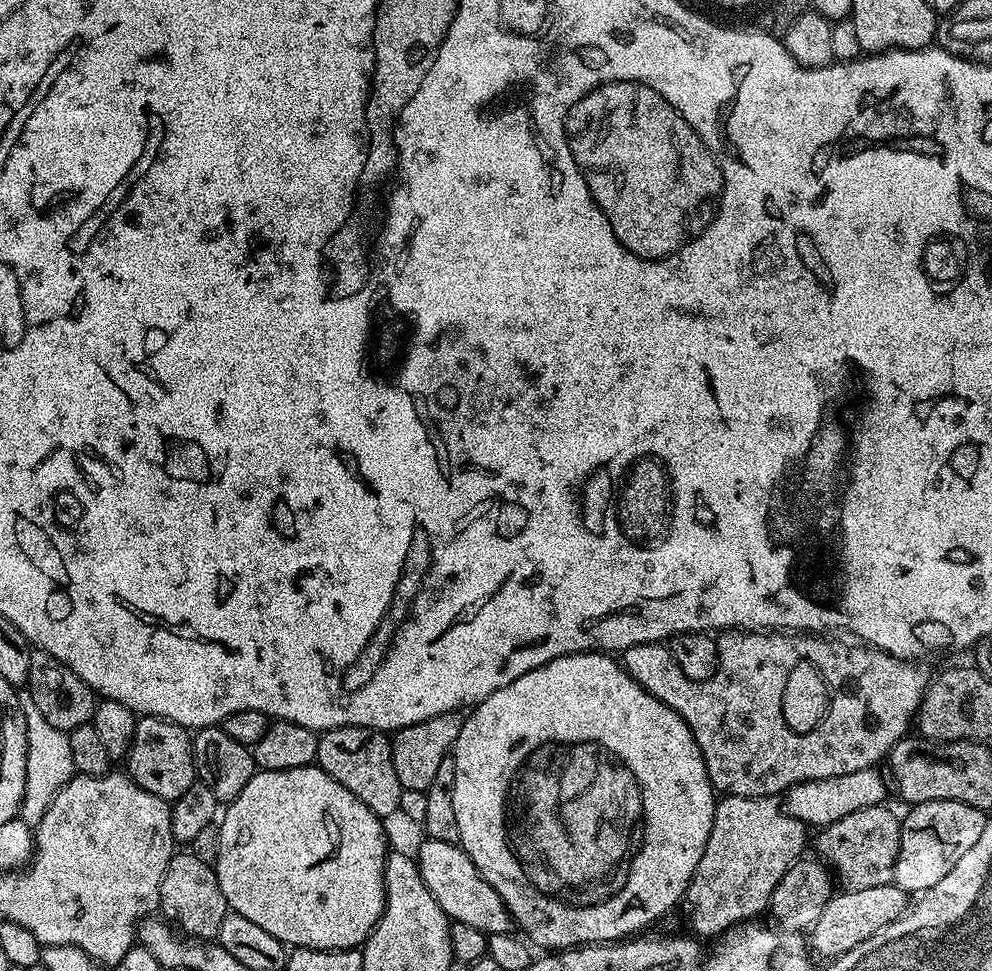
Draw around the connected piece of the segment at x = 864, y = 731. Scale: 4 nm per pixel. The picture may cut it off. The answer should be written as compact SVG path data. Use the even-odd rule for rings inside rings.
M725 630L715 637L718 646L718 666L708 680L691 680L678 670L678 662L670 654L663 643L639 644L630 646L622 654L624 668L647 692L658 698L666 706L670 706L690 726L698 746L702 750L702 758L706 762L708 777L713 789L724 796L767 796L779 797L796 784L810 782L818 778L838 778L838 774L854 774L854 770L876 768L887 757L894 745L909 735L908 727L912 728L917 719L917 712L927 690L930 673L923 668L923 663L902 660L899 656L891 656L881 652L879 648L861 646L859 643L847 644L844 640L827 640L824 634L781 634L776 630L750 632L747 630Z

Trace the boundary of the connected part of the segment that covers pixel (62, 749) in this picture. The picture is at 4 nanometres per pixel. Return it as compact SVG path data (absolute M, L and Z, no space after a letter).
M27 690L19 693L20 709L26 718L26 738L28 753L26 754L26 790L20 803L19 819L29 826L40 823L46 814L50 802L67 786L76 772L74 758L70 758L70 742L68 733L50 726L46 718L42 718L38 706L34 706L34 698Z

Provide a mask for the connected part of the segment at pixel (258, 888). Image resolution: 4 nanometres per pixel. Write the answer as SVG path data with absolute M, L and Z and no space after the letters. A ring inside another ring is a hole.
M319 766L273 772L257 770L250 782L242 786L242 794L238 794L238 798L234 798L223 809L219 824L220 849L216 852L214 867L218 886L222 886L222 894L231 911L242 914L242 918L250 918L250 922L262 926L266 934L274 934L274 938L278 938L281 944L292 948L321 948L327 952L360 948L374 931L381 914L384 913L384 857L390 851L390 845L384 841L384 828L380 825L383 823L381 817L374 815L361 800L354 798L354 794L350 794L350 790L342 786L342 782L334 782L334 778L330 778L330 774L326 774Z

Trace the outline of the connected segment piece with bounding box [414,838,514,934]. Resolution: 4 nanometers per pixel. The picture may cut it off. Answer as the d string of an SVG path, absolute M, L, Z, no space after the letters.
M427 838L421 840L420 849L414 852L416 865L420 868L422 882L426 882L426 890L434 894L434 902L442 906L449 921L466 922L466 926L475 926L477 930L489 934L513 931L514 921L507 906L502 898L498 898L494 886L490 886L490 882L482 878L474 862L459 844Z

